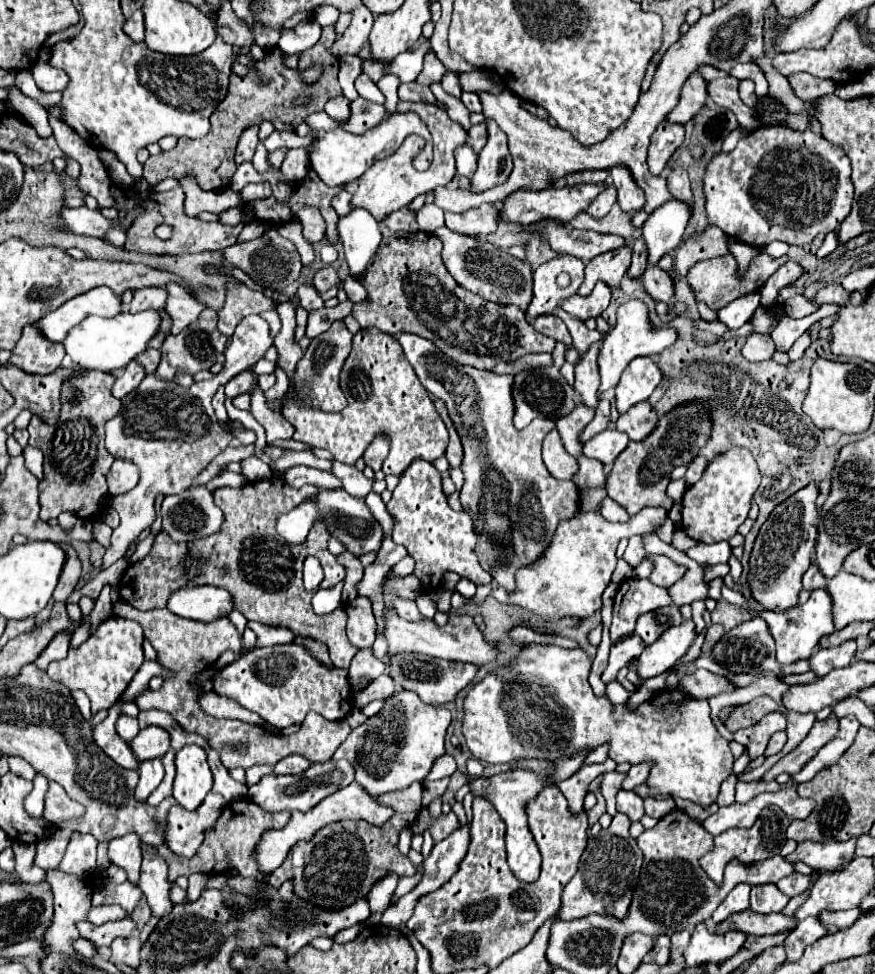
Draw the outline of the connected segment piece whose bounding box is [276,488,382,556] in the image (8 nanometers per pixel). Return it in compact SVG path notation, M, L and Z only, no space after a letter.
M336 488L336 490L318 490L316 498L304 500L300 506L296 506L294 510L290 510L288 514L282 514L278 518L276 530L278 534L290 542L290 544L302 544L306 540L306 534L310 532L310 528L314 526L314 522L324 522L332 526L332 538L340 540L348 552L352 552L354 556L362 556L368 552L374 552L380 548L380 538L382 538L382 528L380 524L372 518L364 498L356 498L350 496L344 488Z

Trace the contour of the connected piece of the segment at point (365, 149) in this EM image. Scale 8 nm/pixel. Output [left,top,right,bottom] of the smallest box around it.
[310,112,434,186]

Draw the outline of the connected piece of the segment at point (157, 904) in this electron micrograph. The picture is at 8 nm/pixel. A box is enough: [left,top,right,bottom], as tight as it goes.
[140,852,174,918]

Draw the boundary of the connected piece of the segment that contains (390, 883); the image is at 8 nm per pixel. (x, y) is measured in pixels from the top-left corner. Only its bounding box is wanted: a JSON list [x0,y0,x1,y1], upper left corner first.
[366,874,400,924]

